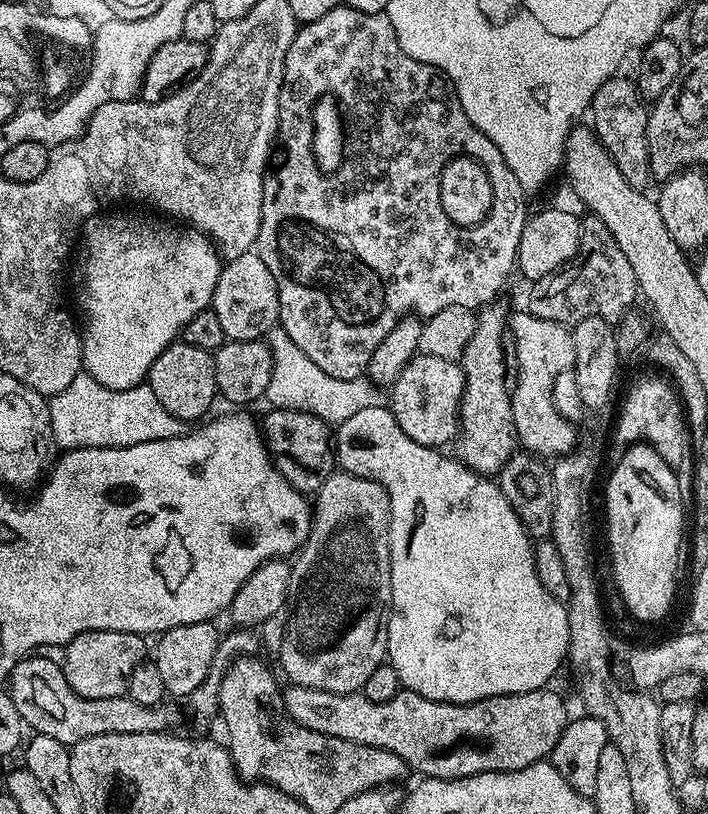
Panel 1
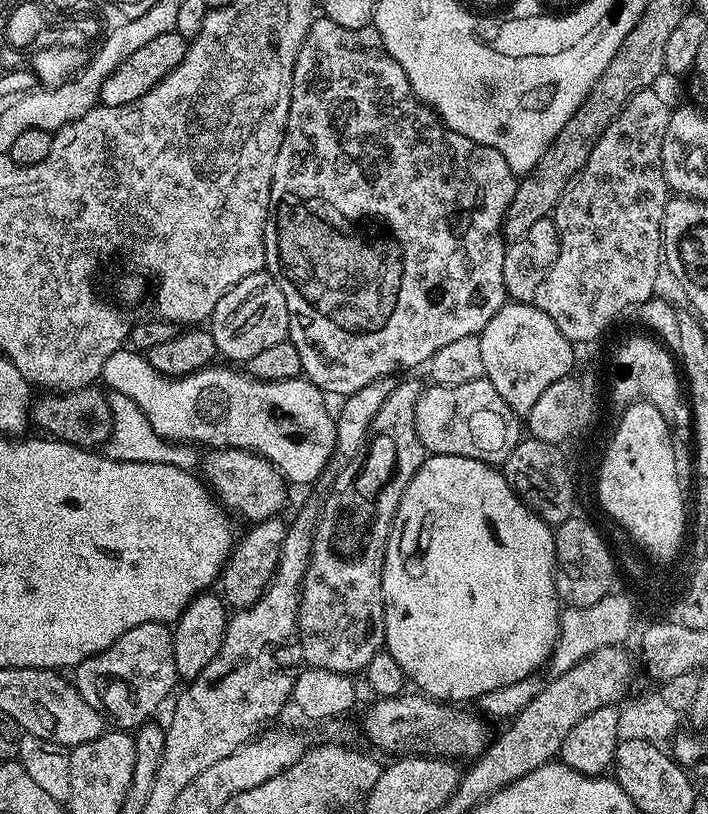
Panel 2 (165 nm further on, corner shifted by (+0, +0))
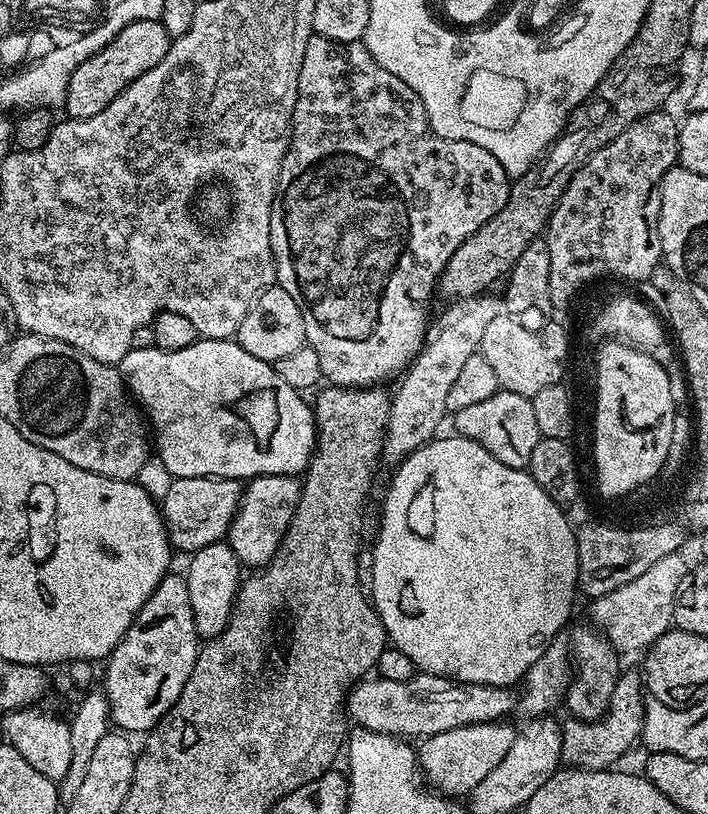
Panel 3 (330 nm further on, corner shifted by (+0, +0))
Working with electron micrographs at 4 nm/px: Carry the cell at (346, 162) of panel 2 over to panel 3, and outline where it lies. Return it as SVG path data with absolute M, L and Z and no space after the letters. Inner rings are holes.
M315 34L309 38L306 54L302 58L302 70L298 74L298 98L294 102L288 152L280 167L280 181L276 183L276 197L272 203L270 244L276 263L276 284L286 290L294 302L298 302L298 310L302 310L304 339L307 347L318 354L324 380L329 385L371 388L383 385L383 380L391 376L399 377L407 369L429 335L428 303L432 300L432 292L434 296L437 291L446 262L450 262L454 250L458 250L458 246L462 246L462 242L466 242L466 238L470 238L478 226L490 222L490 218L494 218L494 214L506 206L509 187L510 178L506 170L502 170L502 162L498 162L490 150L482 150L482 146L474 146L474 142L451 140L437 134L428 125L428 115L418 94L414 94L414 90L402 82L402 78L394 78L390 70L380 65L363 42L334 42Z

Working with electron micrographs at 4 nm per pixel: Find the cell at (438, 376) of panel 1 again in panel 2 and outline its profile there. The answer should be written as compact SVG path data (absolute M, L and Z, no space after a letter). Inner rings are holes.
M487 378L474 382L462 382L462 386L432 384L425 387L416 403L414 422L425 453L433 456L474 458L493 466L503 465L504 459L512 453L514 446L518 446L522 439L521 417L514 410L510 410L510 406L506 406L506 402L502 402L502 394L498 394L498 390L494 390L494 386Z

